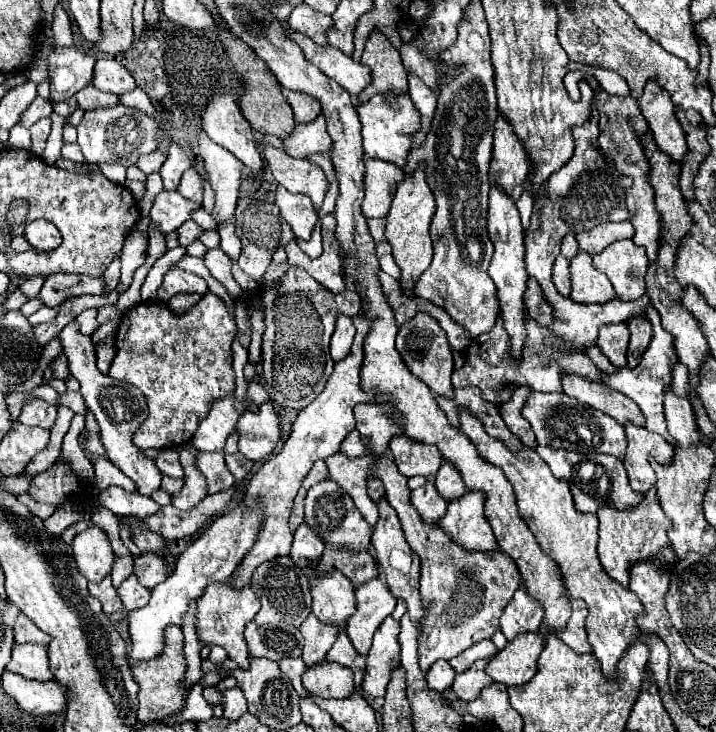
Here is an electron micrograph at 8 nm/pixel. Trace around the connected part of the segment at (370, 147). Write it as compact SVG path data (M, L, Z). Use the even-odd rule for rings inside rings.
M378 93L370 97L368 101L360 103L356 109L360 115L360 123L362 123L364 153L372 159L382 159L398 167L404 167L406 155L410 151L410 135L418 131L420 127L420 113L412 105L408 93L402 93L402 95Z

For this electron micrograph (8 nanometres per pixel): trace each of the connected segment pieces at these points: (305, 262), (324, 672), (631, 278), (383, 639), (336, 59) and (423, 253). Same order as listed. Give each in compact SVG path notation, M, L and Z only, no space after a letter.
M334 213L322 217L322 237L324 237L324 253L318 259L310 259L304 255L296 241L290 241L286 249L289 264L304 267L308 274L314 277L322 287L332 293L344 291L344 273L342 273L342 255L340 245L334 235L336 219Z
M326 659L318 665L306 667L302 675L302 683L310 695L320 695L320 697L342 699L354 691L352 671L346 669L344 665Z
M632 239L608 245L602 253L594 255L594 265L610 279L620 299L640 299L646 293L646 251L634 245Z
M386 617L378 631L374 633L374 643L368 653L366 661L366 675L362 689L370 697L384 697L386 687L390 683L394 667L400 665L400 621L394 621L392 617Z
M282 23L286 31L290 31L290 37L302 47L306 59L310 59L324 75L334 79L340 87L344 87L350 95L360 95L362 89L370 83L370 69L366 65L360 65L352 57L344 55L340 49L332 45L316 45L308 37L288 29L286 23Z
M418 165L418 169L414 169L412 175L406 175L396 189L396 195L392 199L392 207L390 213L386 217L386 239L392 245L392 255L396 265L402 269L402 289L404 293L412 295L414 289L414 281L420 277L420 273L426 269L426 265L430 265L432 261L432 241L430 241L430 223L436 211L436 203L432 197L432 191L426 183L426 173L422 173L422 165Z

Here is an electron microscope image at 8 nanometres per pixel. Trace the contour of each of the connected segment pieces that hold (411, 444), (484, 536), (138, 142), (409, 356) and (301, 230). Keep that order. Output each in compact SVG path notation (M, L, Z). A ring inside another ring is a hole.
M406 435L392 437L390 451L394 455L394 463L398 471L406 477L412 475L428 477L434 475L442 465L442 453L438 453L436 445L426 445Z
M468 491L466 495L450 501L446 515L438 525L452 541L468 551L494 551L498 549L496 537L484 515L484 493Z
M126 105L86 111L82 123L78 125L78 145L86 163L118 163L130 167L138 161L140 155L152 153L156 149L156 123L148 115Z
M418 313L414 319L406 321L396 337L396 349L400 353L400 357L404 359L406 367L418 377L422 379L430 391L434 391L436 395L442 397L454 397L454 389L450 383L450 375L452 375L452 351L446 339L444 329L438 325L438 321L434 321L432 315L428 313Z
M284 187L276 189L276 205L280 207L280 215L288 221L294 235L308 241L314 225L318 223L318 211L314 209L310 197L292 195Z

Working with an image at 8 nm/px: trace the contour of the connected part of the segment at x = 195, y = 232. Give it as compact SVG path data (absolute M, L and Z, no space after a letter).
M186 221L186 223L178 229L178 243L180 243L182 247L186 247L186 245L190 245L194 239L198 239L200 233L202 233L202 227L200 227L200 225L196 225L194 221Z

